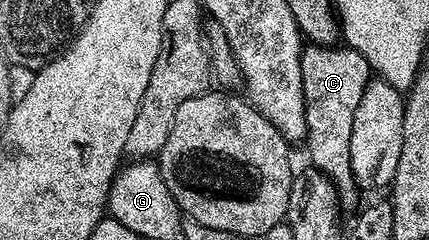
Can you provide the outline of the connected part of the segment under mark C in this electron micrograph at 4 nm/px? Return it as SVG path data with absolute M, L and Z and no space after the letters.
M308 44L301 55L301 79L307 124L305 146L311 156L310 164L335 184L342 208L354 210L357 184L350 167L350 135L354 112L366 85L373 79L371 64L357 51L346 47Z

